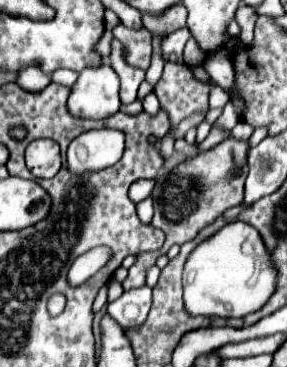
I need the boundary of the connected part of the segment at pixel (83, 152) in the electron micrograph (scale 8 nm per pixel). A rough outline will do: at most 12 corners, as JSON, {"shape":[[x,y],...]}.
{"shape":[[91,129],[67,149],[73,175],[111,167],[125,137]]}

